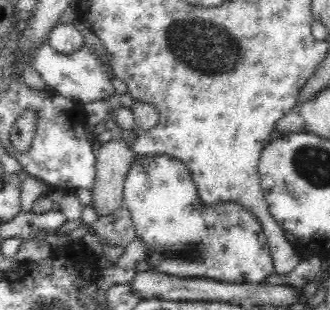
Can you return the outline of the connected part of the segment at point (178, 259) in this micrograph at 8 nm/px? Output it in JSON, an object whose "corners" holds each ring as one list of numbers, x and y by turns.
{"corners":[[136,154,124,177,122,197,123,206,132,218,134,233,149,251,147,262,160,273,180,277,202,276,235,284,262,284,265,277,274,273,266,236,258,220,242,204,202,204,193,177,182,161,169,155]]}

